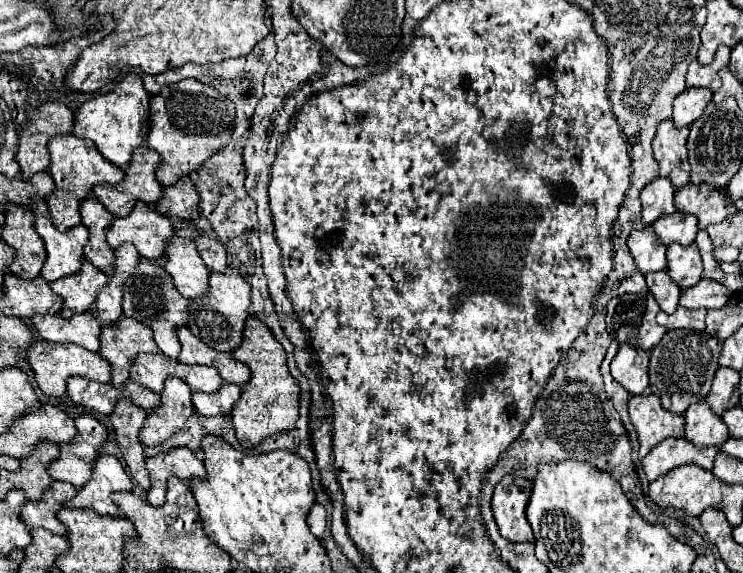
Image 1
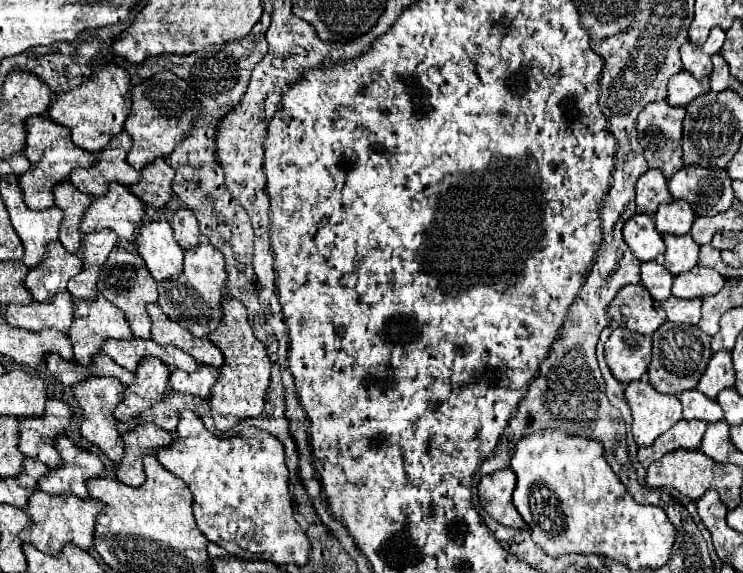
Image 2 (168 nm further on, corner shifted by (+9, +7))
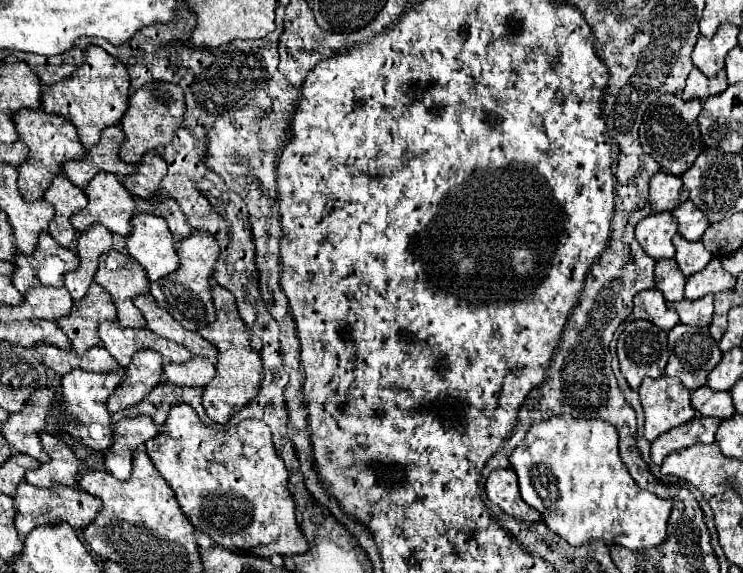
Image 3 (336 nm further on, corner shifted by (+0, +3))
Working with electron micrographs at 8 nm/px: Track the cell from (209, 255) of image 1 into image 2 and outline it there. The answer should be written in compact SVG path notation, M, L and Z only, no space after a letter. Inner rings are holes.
M180 209L172 217L172 229L176 241L182 245L182 249L196 249L200 245L200 231L198 231L198 221L192 211Z

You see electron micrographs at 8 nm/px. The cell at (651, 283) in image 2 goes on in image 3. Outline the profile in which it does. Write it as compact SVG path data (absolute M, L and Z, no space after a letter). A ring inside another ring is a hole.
M659 259L655 267L655 283L657 289L663 293L665 301L683 301L683 287L685 275L681 273L675 259Z

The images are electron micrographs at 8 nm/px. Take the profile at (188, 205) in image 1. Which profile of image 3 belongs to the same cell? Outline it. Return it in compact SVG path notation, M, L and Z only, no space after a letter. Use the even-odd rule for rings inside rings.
M147 151L141 163L137 165L135 173L123 177L123 185L131 195L147 199L157 193L161 177L165 177L165 169L167 169L165 161L155 151Z

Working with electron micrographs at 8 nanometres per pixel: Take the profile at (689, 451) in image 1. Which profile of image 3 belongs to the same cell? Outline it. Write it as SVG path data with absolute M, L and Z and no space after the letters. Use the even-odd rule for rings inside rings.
M695 417L683 425L667 431L665 435L657 437L651 443L651 459L657 465L661 465L663 459L677 449L691 447L695 443L713 443L719 423L721 421L717 417Z

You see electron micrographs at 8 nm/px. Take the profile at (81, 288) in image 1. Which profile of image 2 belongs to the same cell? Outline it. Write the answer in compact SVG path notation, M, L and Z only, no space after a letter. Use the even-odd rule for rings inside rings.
M52 241L52 245L48 245L48 261L36 269L30 269L26 285L36 301L48 303L56 293L66 291L68 281L80 273L82 267L84 263L80 257L68 253L60 241Z

